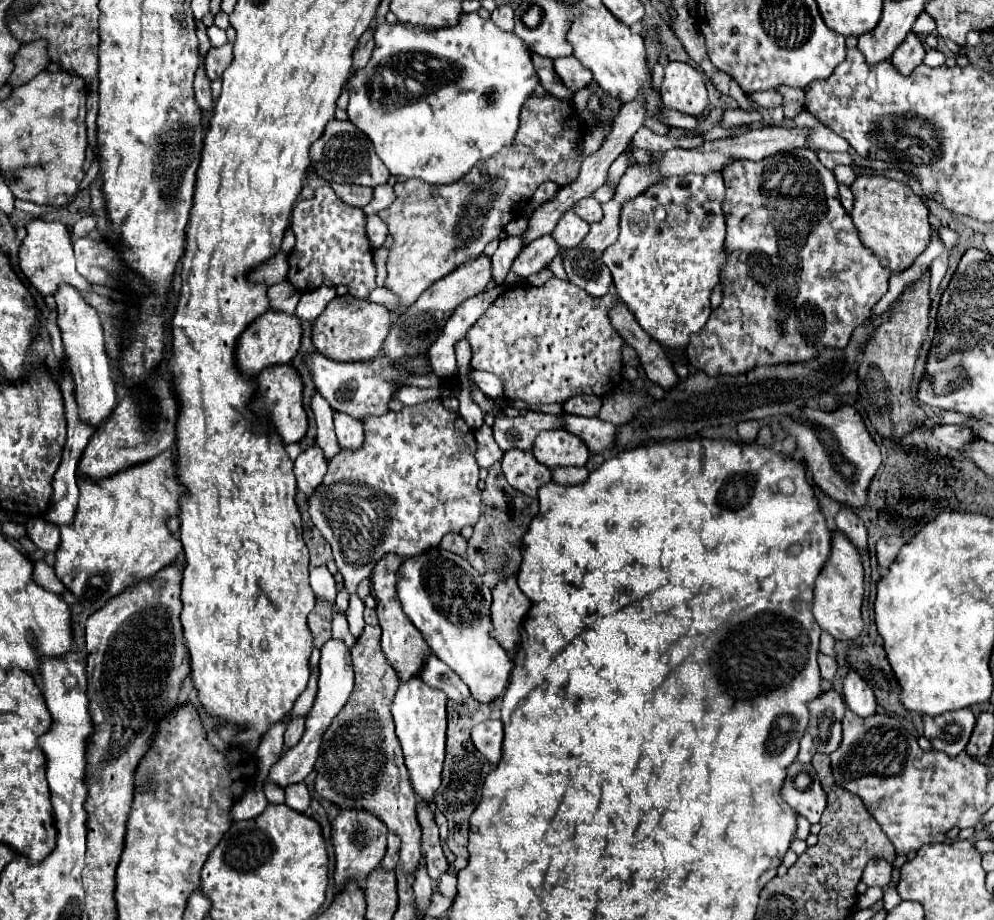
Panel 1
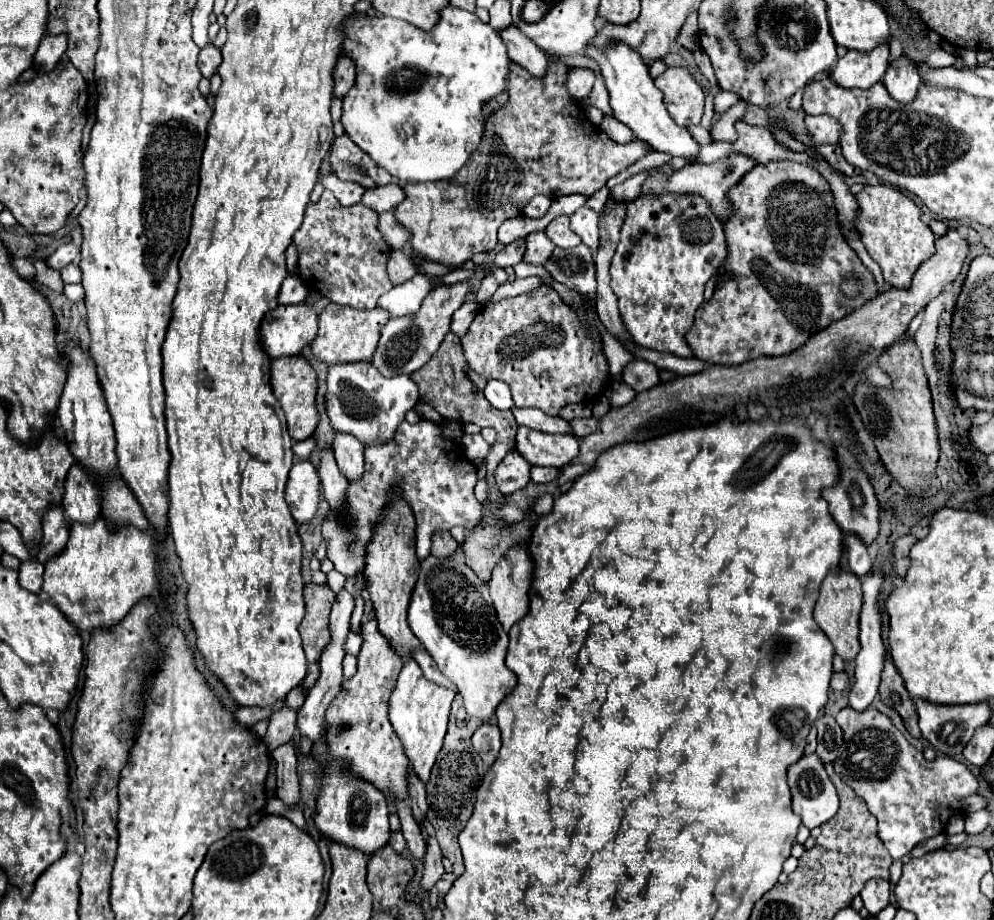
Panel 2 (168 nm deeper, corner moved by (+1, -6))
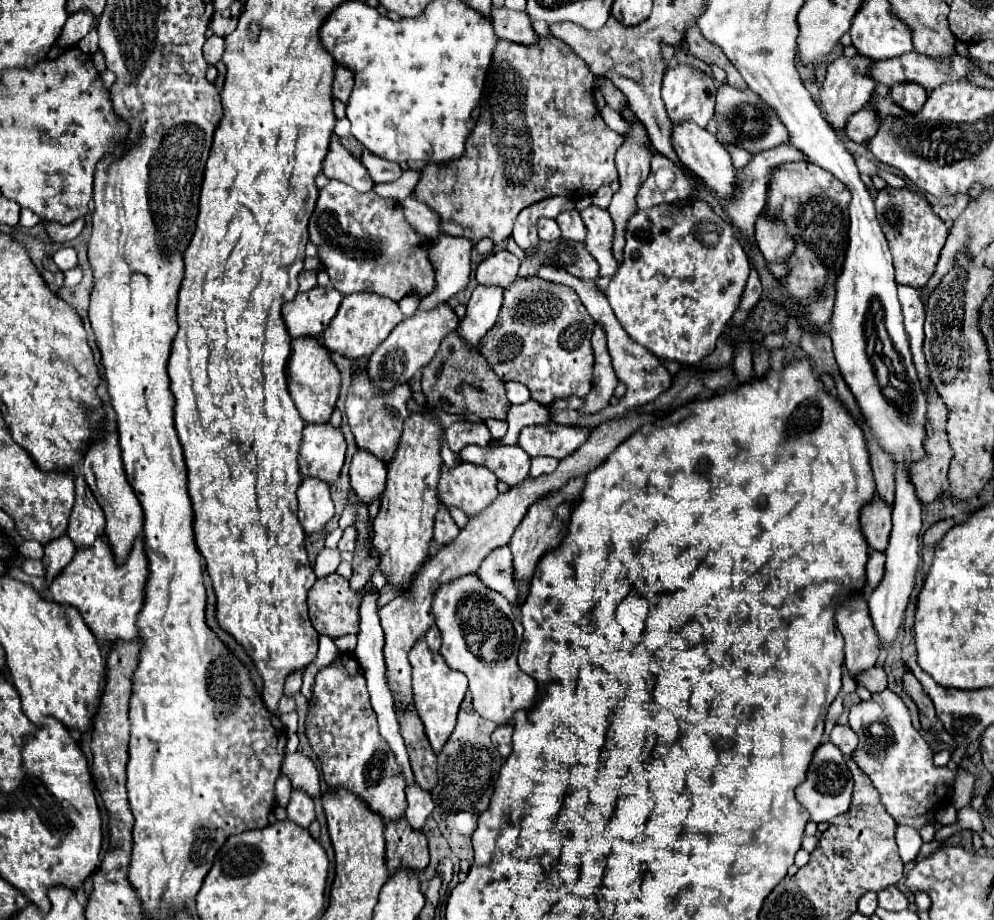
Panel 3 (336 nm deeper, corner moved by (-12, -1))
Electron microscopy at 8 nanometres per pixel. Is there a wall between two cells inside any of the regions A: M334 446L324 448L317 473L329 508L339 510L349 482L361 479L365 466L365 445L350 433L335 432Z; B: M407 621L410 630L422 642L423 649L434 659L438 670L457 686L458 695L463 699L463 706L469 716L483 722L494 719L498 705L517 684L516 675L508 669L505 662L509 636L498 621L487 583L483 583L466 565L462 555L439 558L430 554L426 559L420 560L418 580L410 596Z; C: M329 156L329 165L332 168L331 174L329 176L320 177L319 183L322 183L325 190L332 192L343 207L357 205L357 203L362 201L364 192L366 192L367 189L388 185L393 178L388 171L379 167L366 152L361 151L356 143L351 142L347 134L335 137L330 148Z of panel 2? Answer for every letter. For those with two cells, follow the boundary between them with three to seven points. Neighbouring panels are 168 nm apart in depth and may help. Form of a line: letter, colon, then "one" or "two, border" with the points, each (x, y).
A: two, border (332, 448), (334, 461), (338, 469), (349, 481)
B: one
C: two, border (331, 174), (335, 174), (344, 181), (355, 182), (366, 189)

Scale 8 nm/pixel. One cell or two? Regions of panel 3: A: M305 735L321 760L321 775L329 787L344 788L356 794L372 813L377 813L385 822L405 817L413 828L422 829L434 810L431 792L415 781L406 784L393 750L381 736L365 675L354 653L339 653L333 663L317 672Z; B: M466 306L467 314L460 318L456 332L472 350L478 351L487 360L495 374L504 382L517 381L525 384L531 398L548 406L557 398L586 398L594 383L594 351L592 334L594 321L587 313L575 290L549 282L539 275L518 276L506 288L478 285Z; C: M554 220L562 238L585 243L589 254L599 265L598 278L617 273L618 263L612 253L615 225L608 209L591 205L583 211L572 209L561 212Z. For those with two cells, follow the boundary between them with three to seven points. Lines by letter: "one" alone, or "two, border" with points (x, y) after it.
A: two, border (408, 784), (405, 787), (407, 805), (404, 810), (404, 816)
B: two, border (503, 288), (502, 302), (498, 315), (494, 324), (480, 340), (478, 350)
C: two, border (580, 211), (580, 218), (586, 229), (584, 241)

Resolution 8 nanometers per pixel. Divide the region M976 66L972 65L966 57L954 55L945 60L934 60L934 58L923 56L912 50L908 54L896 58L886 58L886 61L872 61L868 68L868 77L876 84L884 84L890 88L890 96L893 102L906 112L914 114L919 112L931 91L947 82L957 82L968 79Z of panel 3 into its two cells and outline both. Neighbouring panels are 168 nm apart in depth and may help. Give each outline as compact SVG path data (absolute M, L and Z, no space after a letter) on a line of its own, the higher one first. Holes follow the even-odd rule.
M912 50L908 54L896 58L886 58L886 61L872 61L868 68L868 77L876 84L884 84L887 88L892 88L895 84L915 83L915 85L923 86L927 95L935 90L938 86L947 84L947 82L957 82L959 80L968 79L976 66L972 65L966 57L954 55L945 60L934 60L934 58L923 56Z
M915 83L895 84L890 89L893 102L910 114L919 112L927 101L926 90L923 89L923 86L915 85Z

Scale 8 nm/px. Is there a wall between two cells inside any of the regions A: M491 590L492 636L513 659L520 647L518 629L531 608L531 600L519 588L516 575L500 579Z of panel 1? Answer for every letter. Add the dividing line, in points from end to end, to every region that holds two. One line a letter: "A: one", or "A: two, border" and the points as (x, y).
A: one

